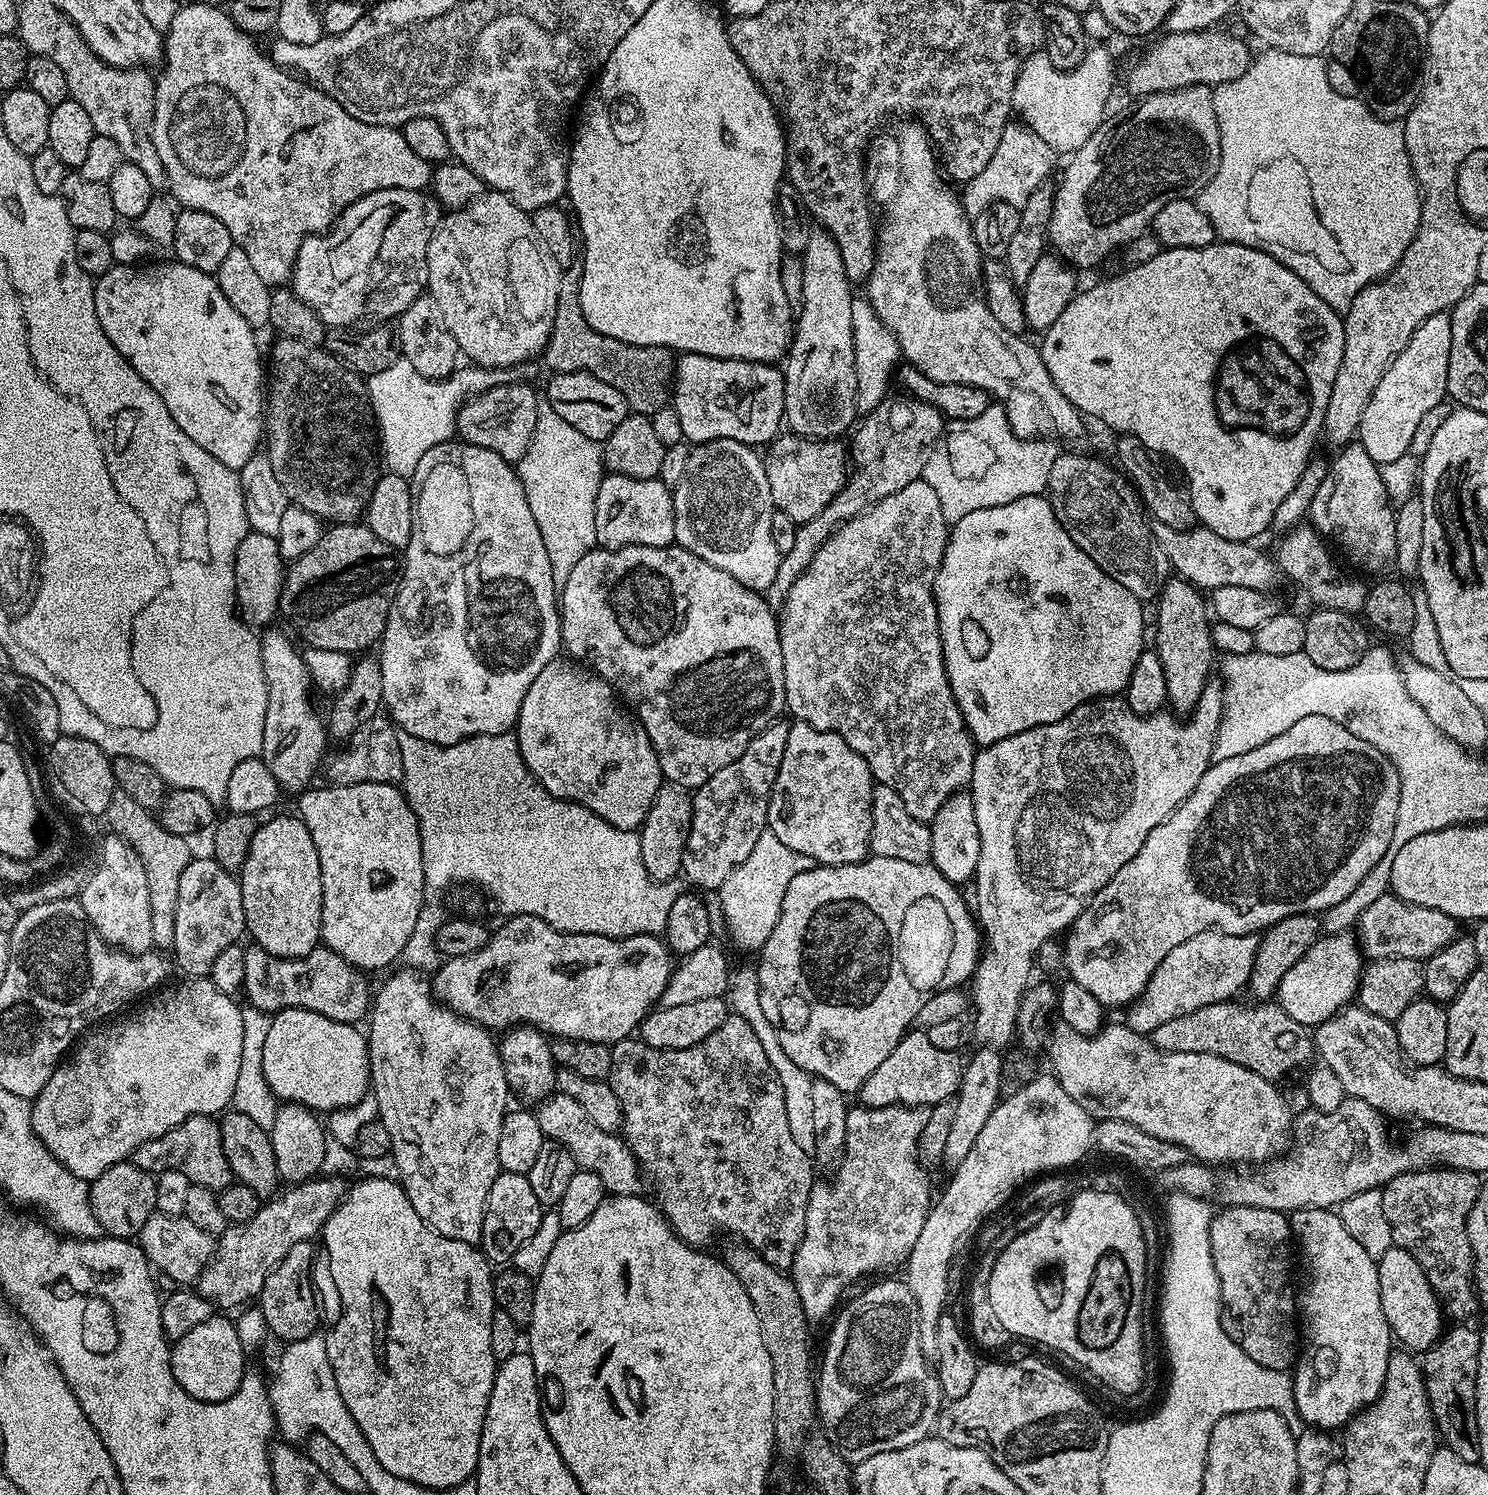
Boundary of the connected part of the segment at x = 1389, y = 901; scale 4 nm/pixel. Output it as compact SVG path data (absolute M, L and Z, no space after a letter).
M1389 891L1382 894L1378 902L1373 902L1360 915L1358 943L1368 960L1410 958L1423 962L1438 954L1442 946L1456 939L1458 935L1456 928L1458 928L1458 921L1450 914L1442 914L1442 910L1434 910L1421 904L1408 904Z

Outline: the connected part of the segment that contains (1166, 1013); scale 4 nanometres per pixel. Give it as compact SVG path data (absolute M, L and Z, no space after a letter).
M1213 930L1194 934L1182 946L1174 946L1162 958L1158 970L1154 970L1143 996L1127 1009L1128 1027L1150 1034L1178 1014L1190 1014L1190 1010L1202 1010L1202 1006L1233 999L1235 992L1248 983L1259 945L1260 936L1256 934L1235 936Z

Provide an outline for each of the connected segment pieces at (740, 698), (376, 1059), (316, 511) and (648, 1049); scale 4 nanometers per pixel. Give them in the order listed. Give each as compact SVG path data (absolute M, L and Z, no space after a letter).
M597 546L586 554L586 558L582 558L575 564L574 570L570 570L570 578L566 578L566 582L558 592L558 607L563 651L569 657L583 662L589 669L594 670L600 679L612 685L619 699L631 709L646 730L658 754L660 775L667 783L676 784L685 790L701 788L711 776L718 774L718 770L722 770L722 766L730 766L730 762L734 762L734 758L738 758L742 750L750 746L755 736L762 734L762 730L777 723L785 711L782 642L777 613L761 593L753 588L742 586L738 578L730 578L730 574L726 574L726 570L718 570L718 566L710 566L710 562L698 558L698 554L694 554L689 548L679 546L602 548Z
M404 970L397 976L392 976L380 988L380 993L375 993L374 1003L370 1008L370 1019L367 1021L366 1035L368 1037L368 1057L370 1058L370 1070L372 1071L371 1091L377 1098L380 1107L379 1119L390 1130L392 1135L391 1163L396 1164L400 1171L399 1183L404 1185L404 1193L410 1198L410 1206L418 1210L418 1218L428 1223L429 1228L436 1231L439 1236L454 1238L458 1242L479 1245L482 1234L482 1218L486 1206L486 1194L490 1194L490 1186L494 1186L494 1178L499 1176L502 1169L498 1162L498 1134L502 1134L502 1122L509 1107L510 1089L506 1082L506 1070L502 1066L500 1049L493 1033L476 1024L472 1020L459 1016L450 1008L445 1008L439 1003L433 993L431 983L423 980L421 973L416 970Z
M280 336L277 341L272 348L271 380L266 392L266 455L274 466L274 478L291 503L310 510L318 519L333 525L357 523L367 513L370 494L382 474L377 449L372 449L372 443L378 440L377 429L364 428L374 420L365 381L323 347L309 346L289 336Z
M729 1014L722 1022L722 1026L718 1026L718 1030L710 1034L710 1038L706 1038L703 1044L695 1044L682 1050L658 1050L654 1046L646 1046L639 1038L620 1040L611 1045L611 1049L612 1065L607 1081L611 1084L614 1094L618 1094L618 1102L622 1104L624 1115L622 1139L636 1156L637 1165L656 1179L656 1192L660 1195L658 1207L673 1230L680 1235L680 1239L691 1244L693 1248L703 1249L708 1246L704 1244L711 1242L716 1228L725 1228L736 1235L733 1237L739 1238L756 1251L766 1262L781 1270L791 1269L806 1226L806 1206L810 1190L814 1186L812 1180L814 1160L806 1150L802 1150L802 1146L798 1146L798 1142L794 1142L790 1134L790 1126L786 1119L786 1098L782 1094L778 1074L774 1074L774 1066L770 1066L770 1058L766 1058L766 1050L762 1050L758 1034L750 1030L750 1022L746 1022L738 1015Z

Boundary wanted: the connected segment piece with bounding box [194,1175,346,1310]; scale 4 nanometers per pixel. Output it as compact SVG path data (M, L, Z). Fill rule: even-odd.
M323 1175L321 1178L305 1180L302 1184L291 1185L287 1189L289 1192L282 1193L283 1191L281 1191L275 1198L261 1203L258 1214L254 1214L254 1218L250 1218L250 1222L229 1224L227 1230L218 1237L211 1262L200 1272L200 1279L195 1281L194 1288L198 1295L209 1300L220 1310L236 1307L239 1309L241 1306L255 1301L259 1297L266 1278L276 1269L278 1262L282 1262L282 1258L286 1256L290 1246L303 1240L311 1241L313 1238L319 1237L320 1229L324 1227L330 1214L344 1199L346 1184L343 1184L342 1181L344 1180L340 1176Z

